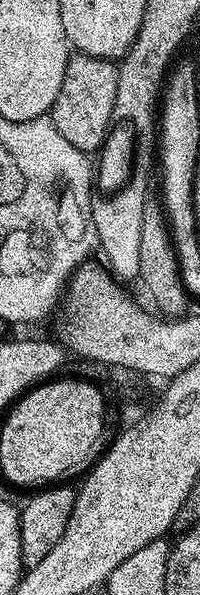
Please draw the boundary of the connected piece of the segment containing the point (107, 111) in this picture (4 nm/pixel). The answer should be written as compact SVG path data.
M80 53L74 54L63 73L63 85L51 118L55 129L75 145L75 149L86 153L100 152L101 144L109 131L111 109L115 109L115 85L117 84L118 64L112 59L100 59Z

